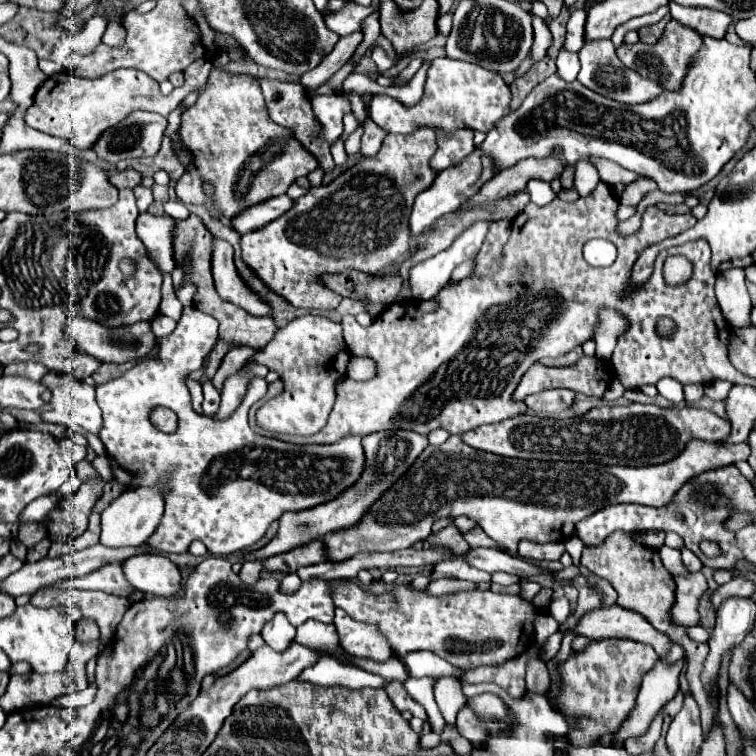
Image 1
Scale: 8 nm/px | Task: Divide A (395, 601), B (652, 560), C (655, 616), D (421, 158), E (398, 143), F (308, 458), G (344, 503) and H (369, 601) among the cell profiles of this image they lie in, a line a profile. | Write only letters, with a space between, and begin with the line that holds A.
A H
B C
D E
F
G

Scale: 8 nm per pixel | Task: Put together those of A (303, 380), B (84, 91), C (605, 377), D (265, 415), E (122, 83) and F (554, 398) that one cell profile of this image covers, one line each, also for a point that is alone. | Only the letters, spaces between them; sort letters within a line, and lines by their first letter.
A D
B E
C
F

